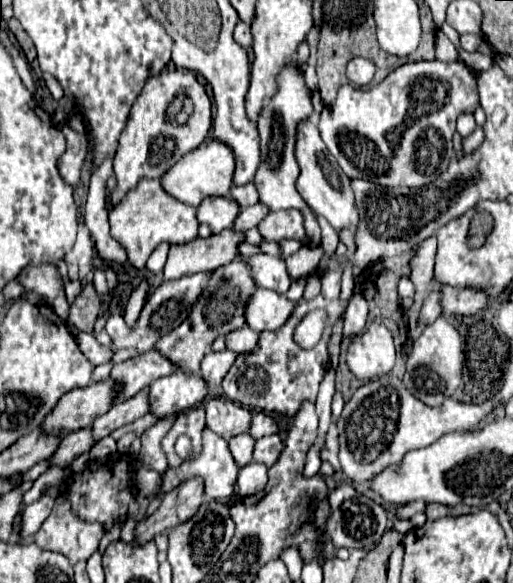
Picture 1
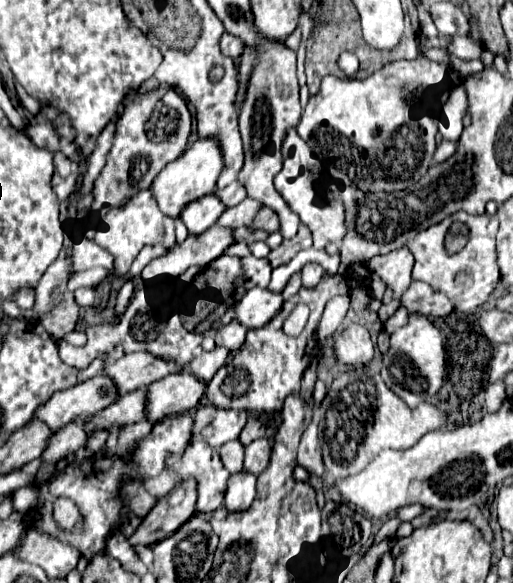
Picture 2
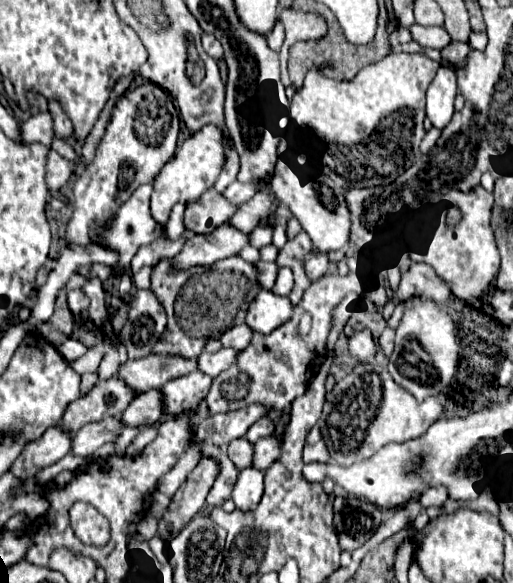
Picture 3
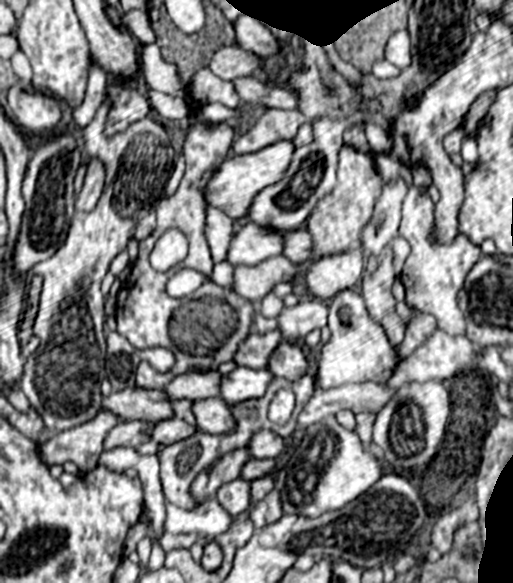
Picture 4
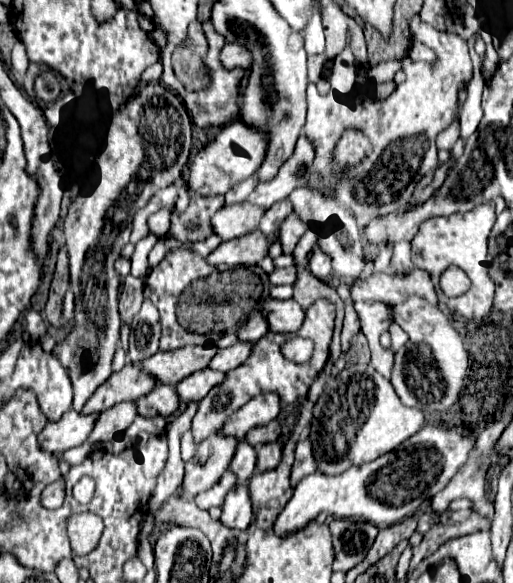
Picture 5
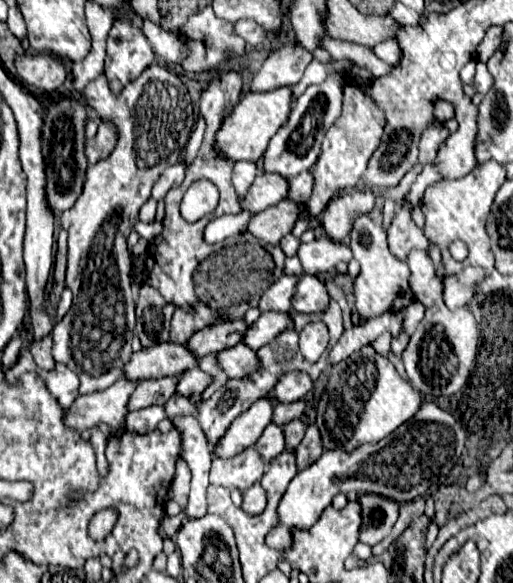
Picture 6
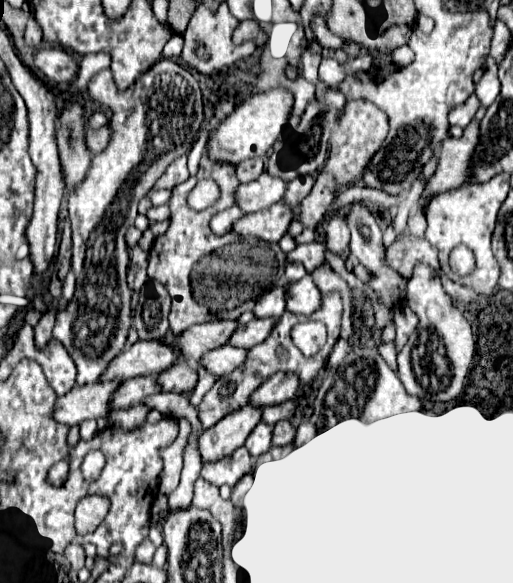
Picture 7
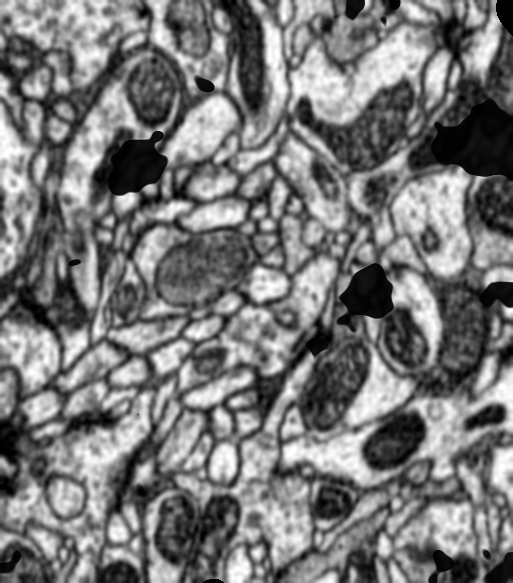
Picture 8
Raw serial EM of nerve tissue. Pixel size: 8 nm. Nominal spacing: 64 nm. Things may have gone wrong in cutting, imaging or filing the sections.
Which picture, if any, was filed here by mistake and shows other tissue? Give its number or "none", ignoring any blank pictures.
none

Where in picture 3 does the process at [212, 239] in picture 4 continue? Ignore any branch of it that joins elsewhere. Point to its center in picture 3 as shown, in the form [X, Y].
[230, 174]

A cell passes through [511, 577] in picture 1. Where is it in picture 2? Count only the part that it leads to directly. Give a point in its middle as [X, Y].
[505, 564]

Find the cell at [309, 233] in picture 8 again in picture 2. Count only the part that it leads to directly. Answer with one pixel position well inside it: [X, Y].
[312, 273]

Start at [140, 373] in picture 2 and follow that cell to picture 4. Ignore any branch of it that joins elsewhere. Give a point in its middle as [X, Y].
[197, 385]

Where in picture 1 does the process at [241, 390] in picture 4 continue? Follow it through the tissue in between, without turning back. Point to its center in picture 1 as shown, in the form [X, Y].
[216, 365]

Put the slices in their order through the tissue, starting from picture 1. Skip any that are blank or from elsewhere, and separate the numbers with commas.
1, 2, 3, 8, 5, 7, 6, 4

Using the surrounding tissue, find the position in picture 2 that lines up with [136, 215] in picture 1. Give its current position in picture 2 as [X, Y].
[118, 227]

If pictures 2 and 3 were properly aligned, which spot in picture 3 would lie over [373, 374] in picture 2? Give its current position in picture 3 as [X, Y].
[380, 371]

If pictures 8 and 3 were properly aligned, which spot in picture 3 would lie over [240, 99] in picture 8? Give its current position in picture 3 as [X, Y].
[238, 126]

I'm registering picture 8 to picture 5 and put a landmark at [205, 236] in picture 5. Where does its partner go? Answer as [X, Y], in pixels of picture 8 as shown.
[190, 200]

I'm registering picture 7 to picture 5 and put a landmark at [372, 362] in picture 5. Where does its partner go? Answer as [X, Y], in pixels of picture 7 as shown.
[378, 347]

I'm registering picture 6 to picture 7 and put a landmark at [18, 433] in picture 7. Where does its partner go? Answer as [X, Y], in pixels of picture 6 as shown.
[24, 446]

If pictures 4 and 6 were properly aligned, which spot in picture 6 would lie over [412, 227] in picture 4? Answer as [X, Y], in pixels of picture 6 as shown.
[433, 156]

